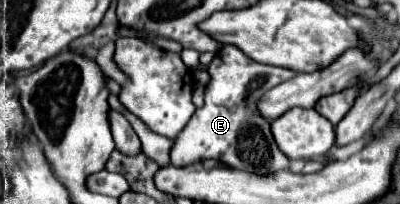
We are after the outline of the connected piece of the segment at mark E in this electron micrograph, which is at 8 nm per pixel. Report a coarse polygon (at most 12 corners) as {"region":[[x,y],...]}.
{"region":[[225,45],[171,163],[289,169],[257,103],[295,71]]}

